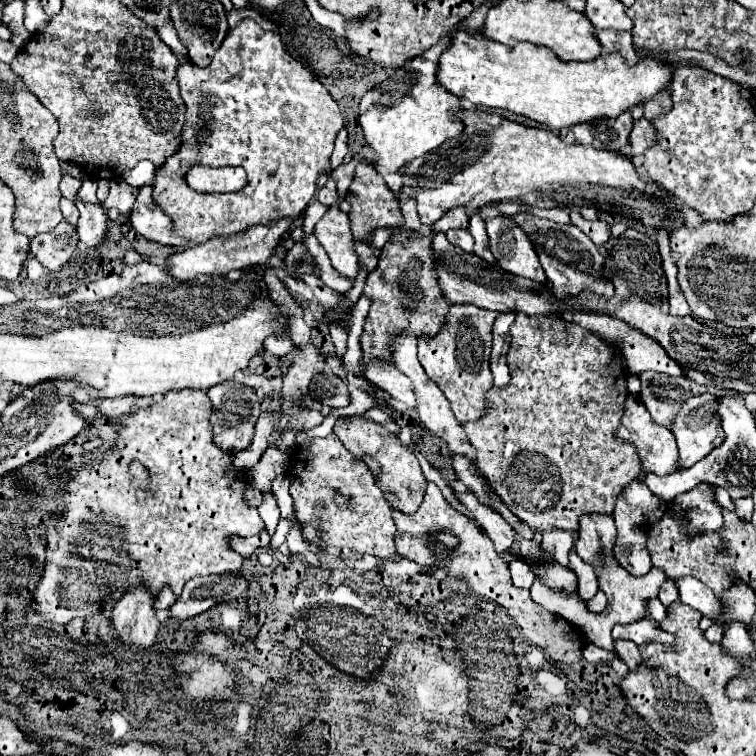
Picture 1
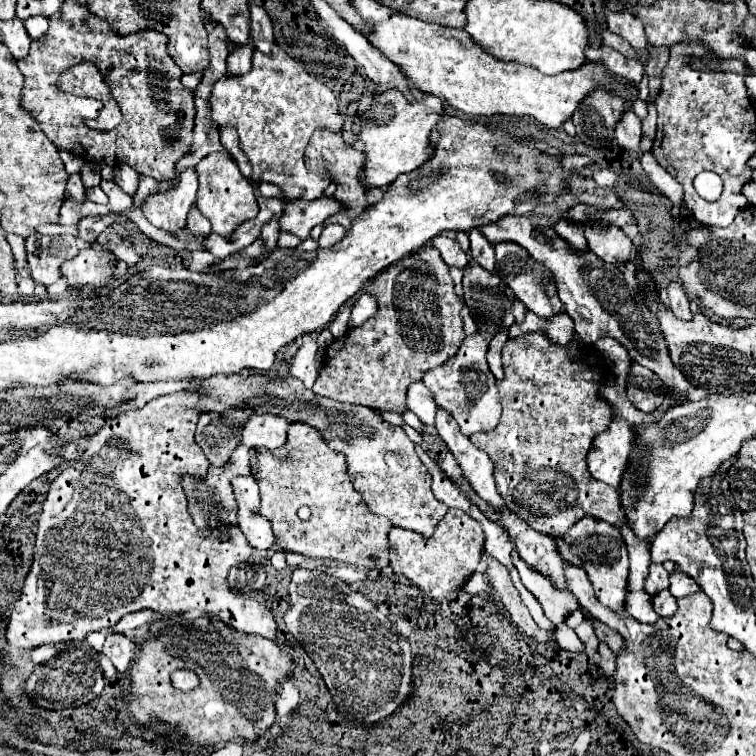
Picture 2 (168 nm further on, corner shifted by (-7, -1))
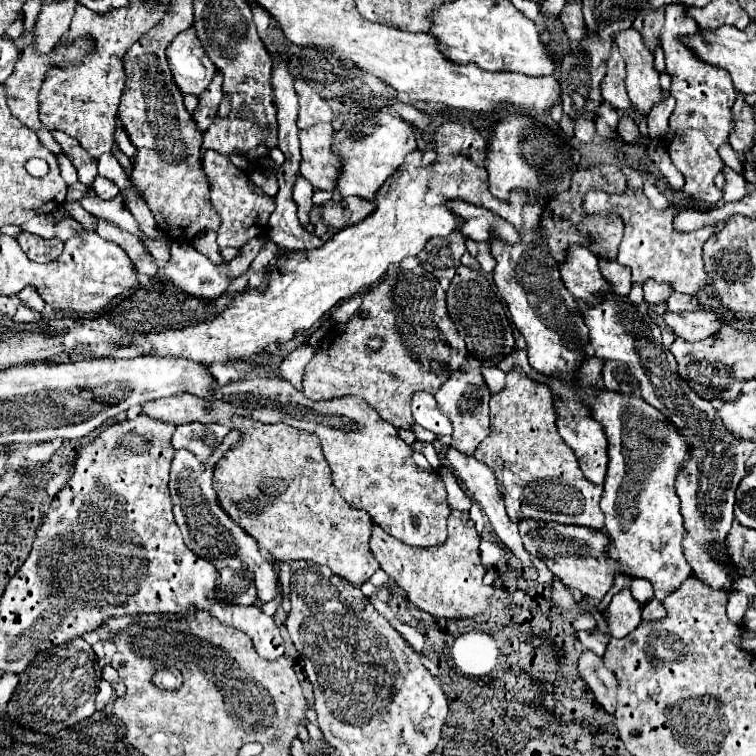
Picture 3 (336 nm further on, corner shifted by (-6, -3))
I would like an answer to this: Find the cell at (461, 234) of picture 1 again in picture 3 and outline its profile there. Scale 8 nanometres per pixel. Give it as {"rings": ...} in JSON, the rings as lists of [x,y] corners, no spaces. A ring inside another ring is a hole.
{"rings":[[[457,231],[443,239],[427,241],[423,251],[417,255],[421,263],[427,265],[435,277],[453,279],[457,267],[461,265],[461,255],[465,253],[465,237]]]}

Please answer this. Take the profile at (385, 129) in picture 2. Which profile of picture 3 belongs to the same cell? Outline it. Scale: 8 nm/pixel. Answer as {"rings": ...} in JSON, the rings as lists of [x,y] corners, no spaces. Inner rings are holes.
{"rings":[[[363,109],[345,121],[345,127],[335,133],[335,151],[343,157],[343,171],[337,183],[341,197],[357,195],[373,201],[377,189],[399,169],[409,153],[417,149],[417,137],[411,123],[389,115],[381,109]]]}

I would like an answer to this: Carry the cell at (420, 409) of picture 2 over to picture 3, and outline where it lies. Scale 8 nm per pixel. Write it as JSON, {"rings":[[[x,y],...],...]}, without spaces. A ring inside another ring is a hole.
{"rings":[[[419,391],[413,395],[413,417],[415,417],[415,423],[433,431],[437,437],[449,437],[451,435],[449,419],[437,407],[435,397],[427,391]]]}

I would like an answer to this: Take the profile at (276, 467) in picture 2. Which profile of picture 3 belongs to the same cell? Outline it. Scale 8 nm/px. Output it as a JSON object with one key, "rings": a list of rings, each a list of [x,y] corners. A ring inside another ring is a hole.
{"rings":[[[253,419],[233,421],[237,429],[245,433],[243,443],[229,449],[225,457],[217,463],[213,475],[213,487],[219,493],[221,507],[251,535],[257,539],[261,553],[275,561],[315,561],[327,565],[335,575],[345,577],[353,585],[363,585],[377,569],[379,563],[369,549],[369,539],[373,531],[371,517],[353,509],[333,485],[331,469],[323,457],[321,445],[313,433],[293,429],[289,425],[263,425]]]}

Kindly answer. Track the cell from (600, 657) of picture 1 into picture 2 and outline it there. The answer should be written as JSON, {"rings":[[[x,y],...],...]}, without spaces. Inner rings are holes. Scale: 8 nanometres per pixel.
{"rings":[[[565,622],[556,626],[555,633],[555,638],[562,649],[571,652],[581,652],[583,650],[583,644],[575,631],[568,627]]]}

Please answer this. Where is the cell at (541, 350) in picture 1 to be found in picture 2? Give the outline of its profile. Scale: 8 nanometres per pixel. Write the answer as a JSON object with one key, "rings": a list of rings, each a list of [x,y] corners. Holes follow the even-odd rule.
{"rings":[[[528,333],[518,339],[506,341],[502,349],[504,379],[496,381],[502,417],[500,423],[488,431],[472,435],[470,441],[482,449],[494,463],[496,487],[506,507],[526,521],[534,531],[544,535],[564,535],[578,519],[592,515],[610,525],[620,519],[620,497],[614,487],[596,481],[586,465],[586,453],[590,451],[592,439],[610,425],[612,407],[598,397],[600,381],[592,379],[594,367],[570,359],[562,347],[552,343],[546,335]]]}

